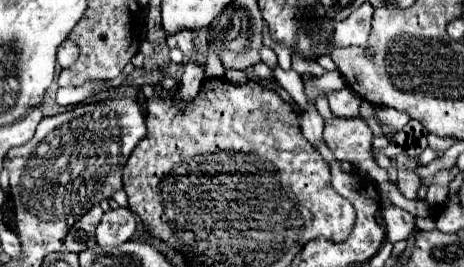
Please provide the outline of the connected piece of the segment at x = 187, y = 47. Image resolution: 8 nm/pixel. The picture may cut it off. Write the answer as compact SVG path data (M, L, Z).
M180 30L176 34L170 34L166 38L166 44L170 48L180 48L184 52L184 58L188 60L198 60L198 50L194 46L194 36L190 30Z

